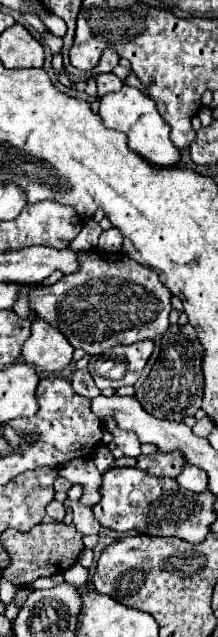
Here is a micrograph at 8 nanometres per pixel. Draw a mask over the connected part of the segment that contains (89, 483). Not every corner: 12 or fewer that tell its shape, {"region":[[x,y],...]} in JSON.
{"region":[[93,458],[59,467],[59,476],[83,486],[81,504],[101,500],[101,472]]}

